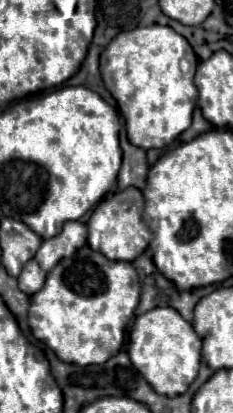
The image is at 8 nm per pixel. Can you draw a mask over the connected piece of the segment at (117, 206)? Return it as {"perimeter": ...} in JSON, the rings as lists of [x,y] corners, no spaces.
{"perimeter":[[[126,188],[116,190],[112,196],[106,196],[92,212],[88,220],[88,246],[96,252],[102,252],[110,260],[124,260],[132,262],[136,256],[140,256],[146,246],[152,240],[152,232],[142,220],[142,208],[144,198],[138,188]]]}

